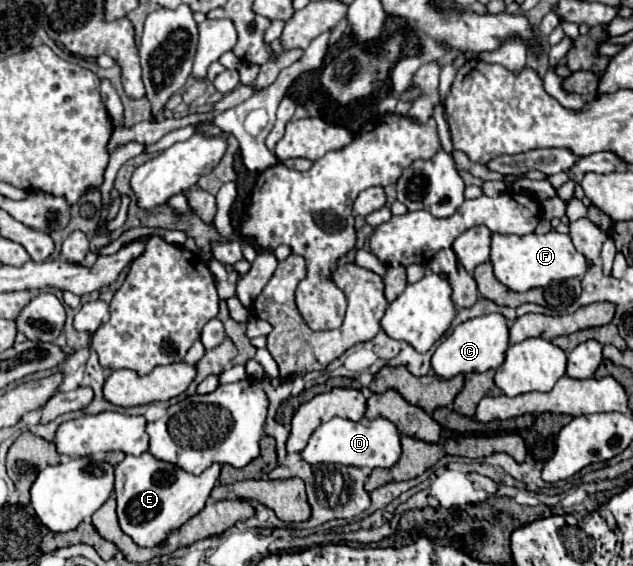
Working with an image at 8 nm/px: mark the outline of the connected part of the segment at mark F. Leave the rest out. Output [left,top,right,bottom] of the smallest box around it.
[491,230,587,290]

